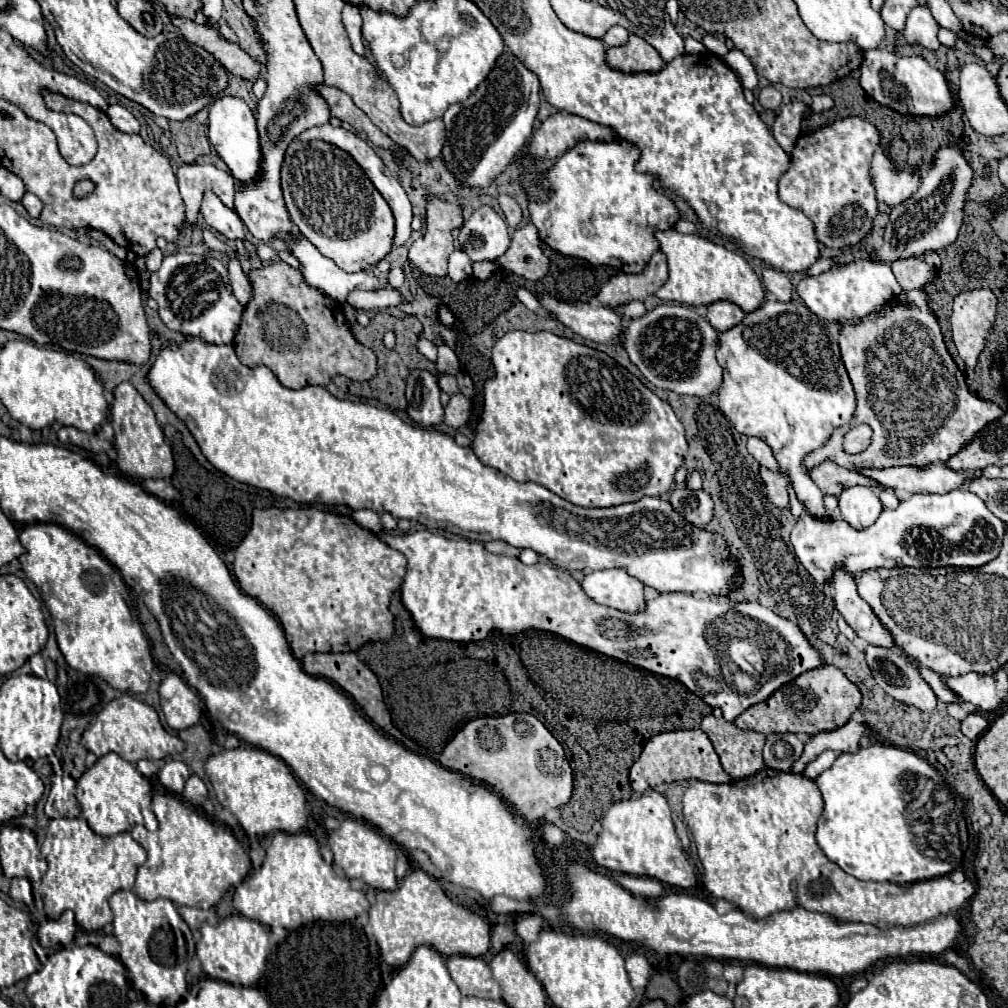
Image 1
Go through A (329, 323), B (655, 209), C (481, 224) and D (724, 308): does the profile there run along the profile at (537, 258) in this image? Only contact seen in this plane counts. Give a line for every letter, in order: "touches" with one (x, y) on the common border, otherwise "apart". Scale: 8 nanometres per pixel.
A: apart
B: touches (537, 231)
C: touches (507, 247)
D: apart

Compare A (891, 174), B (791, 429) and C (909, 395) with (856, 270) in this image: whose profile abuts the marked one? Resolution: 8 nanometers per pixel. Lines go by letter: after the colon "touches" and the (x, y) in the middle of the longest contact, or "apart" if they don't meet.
A: apart
B: touches (814, 312)
C: touches (872, 310)

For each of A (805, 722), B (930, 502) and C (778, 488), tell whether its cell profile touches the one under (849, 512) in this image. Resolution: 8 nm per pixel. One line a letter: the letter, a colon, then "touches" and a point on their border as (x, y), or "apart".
A: apart
B: touches (858, 528)
C: apart

